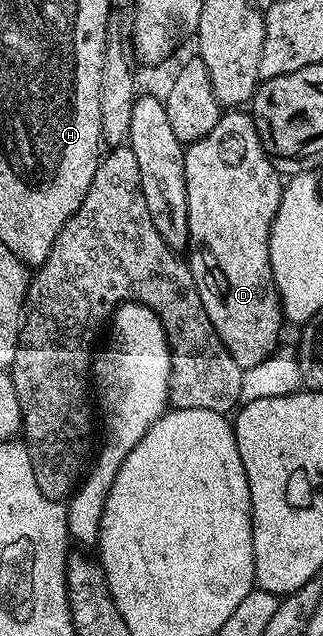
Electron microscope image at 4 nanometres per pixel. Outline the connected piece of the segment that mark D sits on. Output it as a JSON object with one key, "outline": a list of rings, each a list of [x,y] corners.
{"outline":[[[232,108],[221,113],[218,124],[214,124],[214,128],[210,128],[210,132],[205,138],[197,142],[187,143],[184,152],[184,171],[186,172],[188,237],[191,239],[190,249],[186,254],[188,268],[192,272],[193,280],[196,281],[198,296],[202,296],[202,308],[206,308],[206,316],[210,316],[210,324],[214,324],[214,332],[218,332],[218,336],[222,340],[222,344],[226,344],[230,356],[234,356],[234,360],[238,360],[238,364],[246,371],[254,364],[262,364],[262,360],[266,360],[271,354],[276,353],[281,345],[280,325],[285,325],[286,322],[284,311],[280,309],[280,294],[276,290],[276,281],[272,275],[270,248],[268,247],[270,244],[270,228],[274,216],[278,212],[280,198],[284,195],[285,183],[282,181],[282,176],[274,168],[272,159],[264,151],[264,145],[258,136],[251,113],[240,108]]]}

